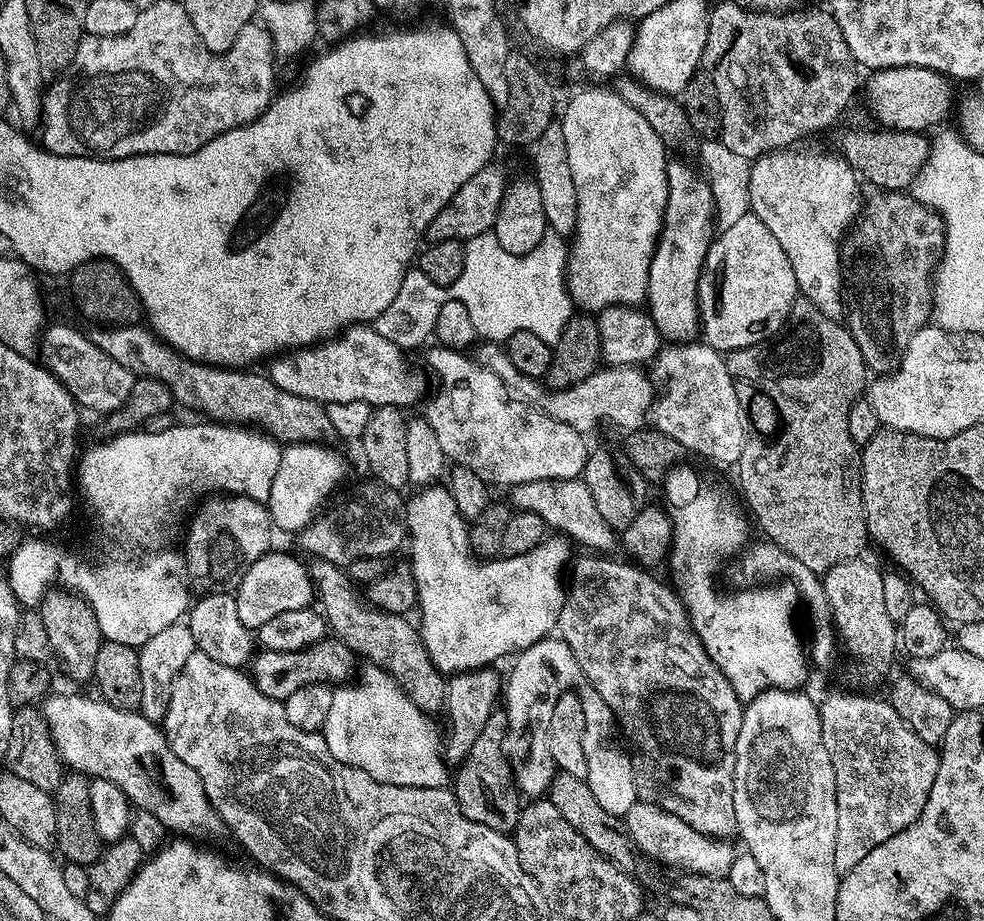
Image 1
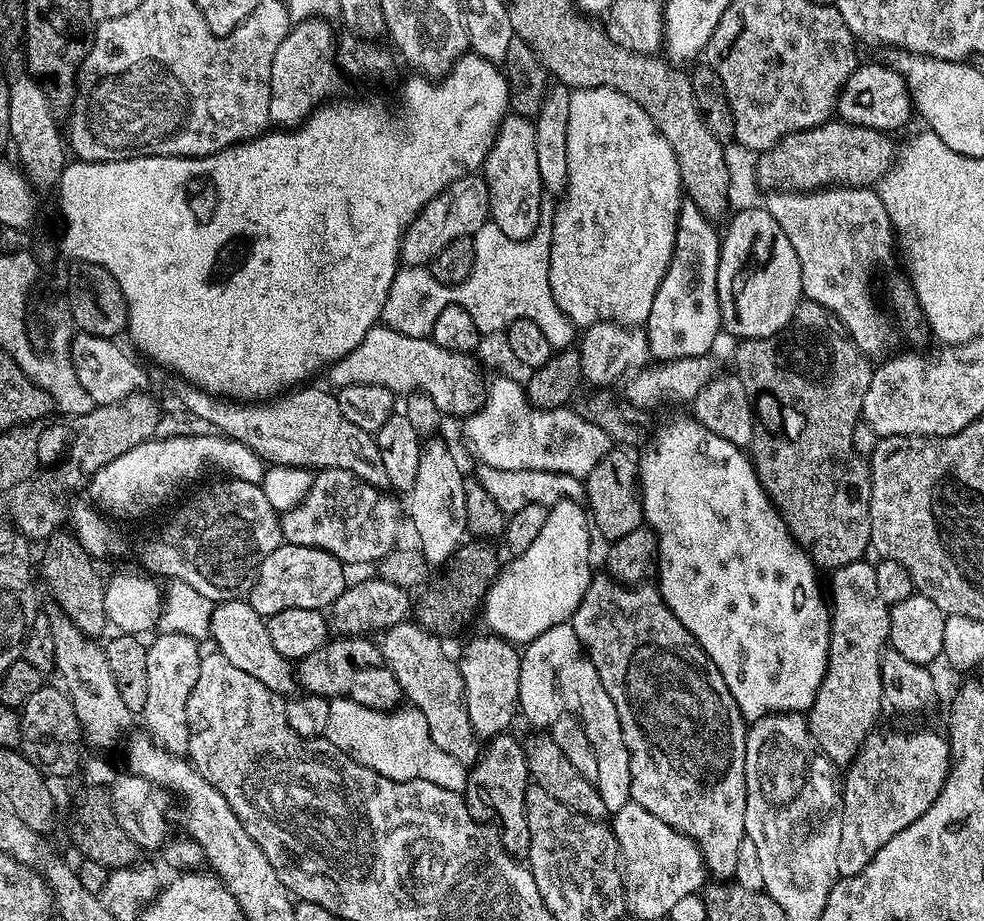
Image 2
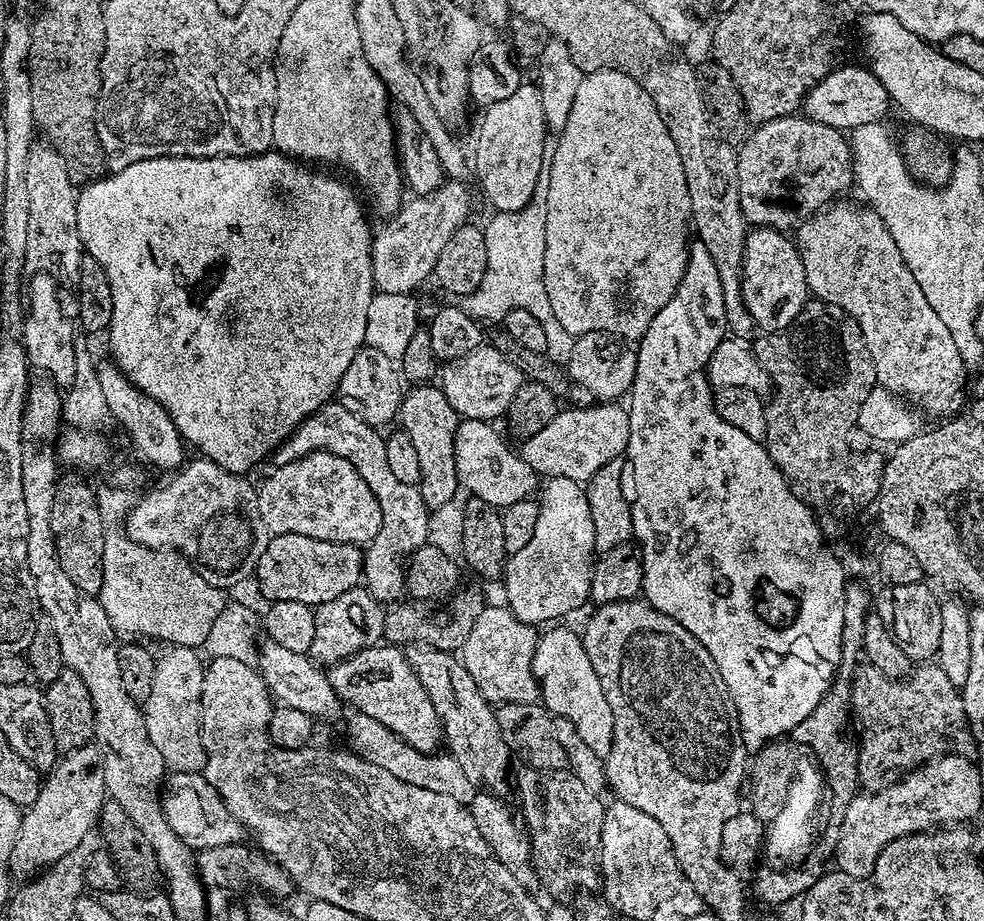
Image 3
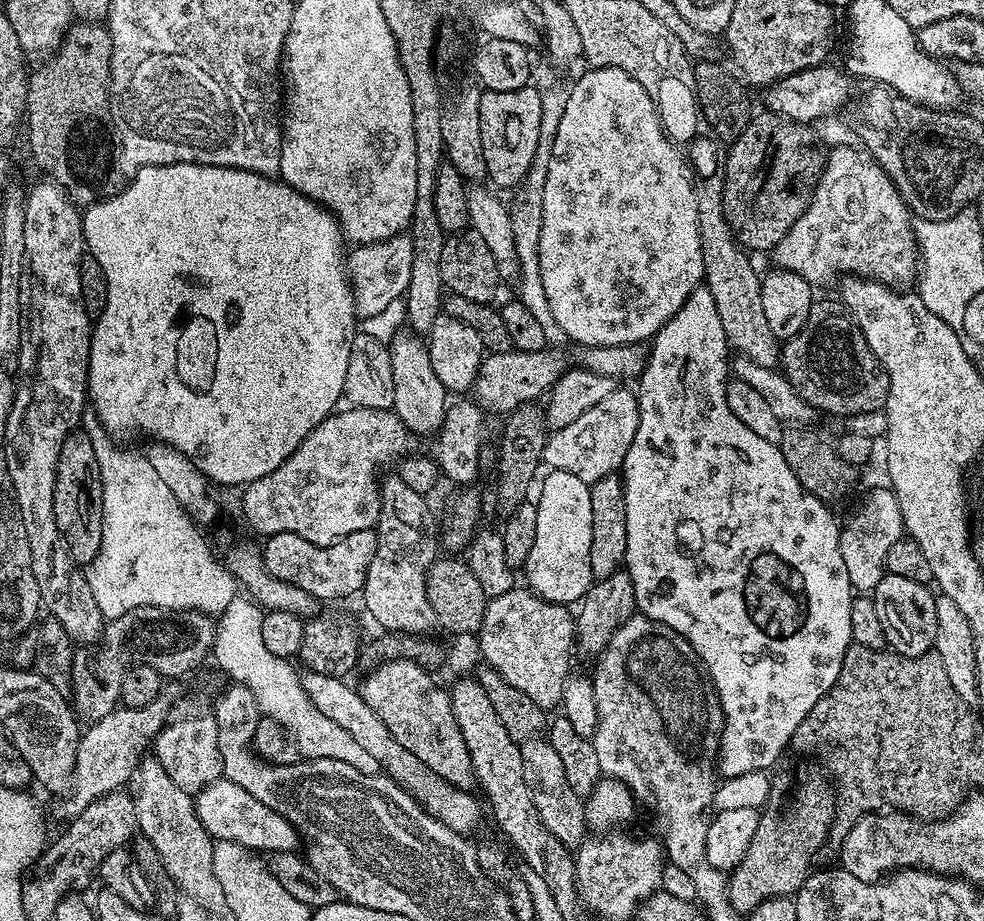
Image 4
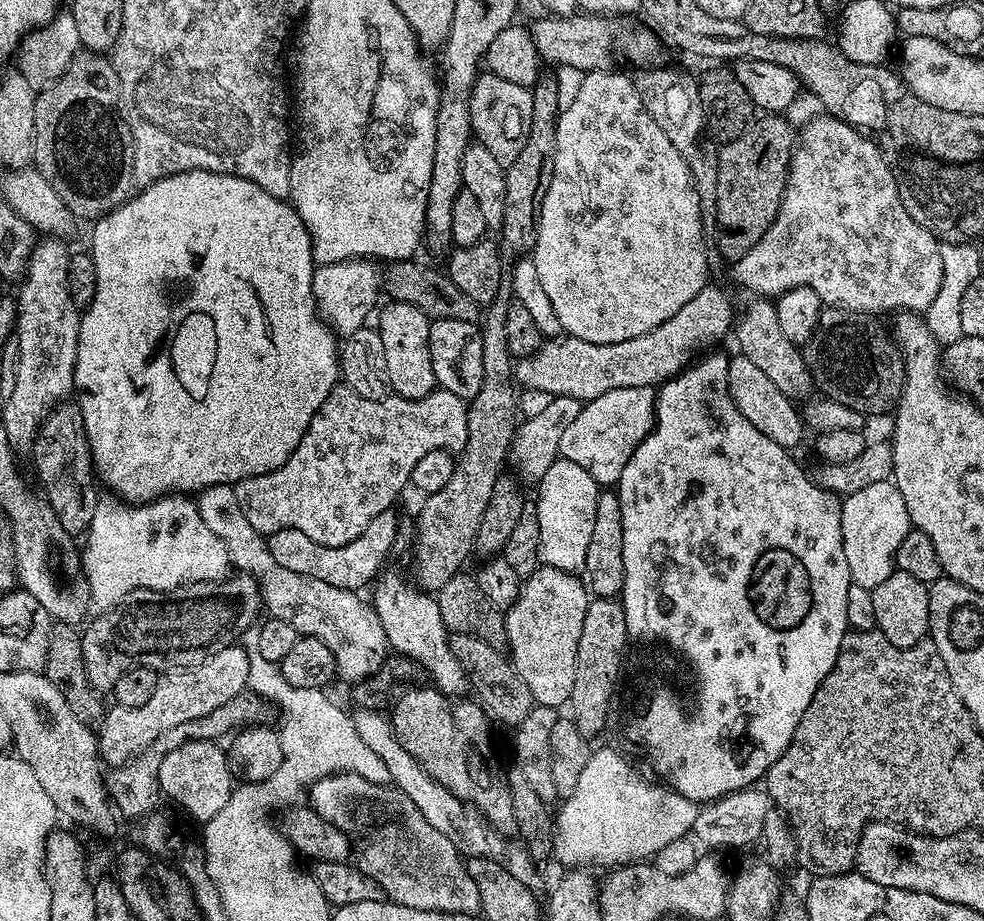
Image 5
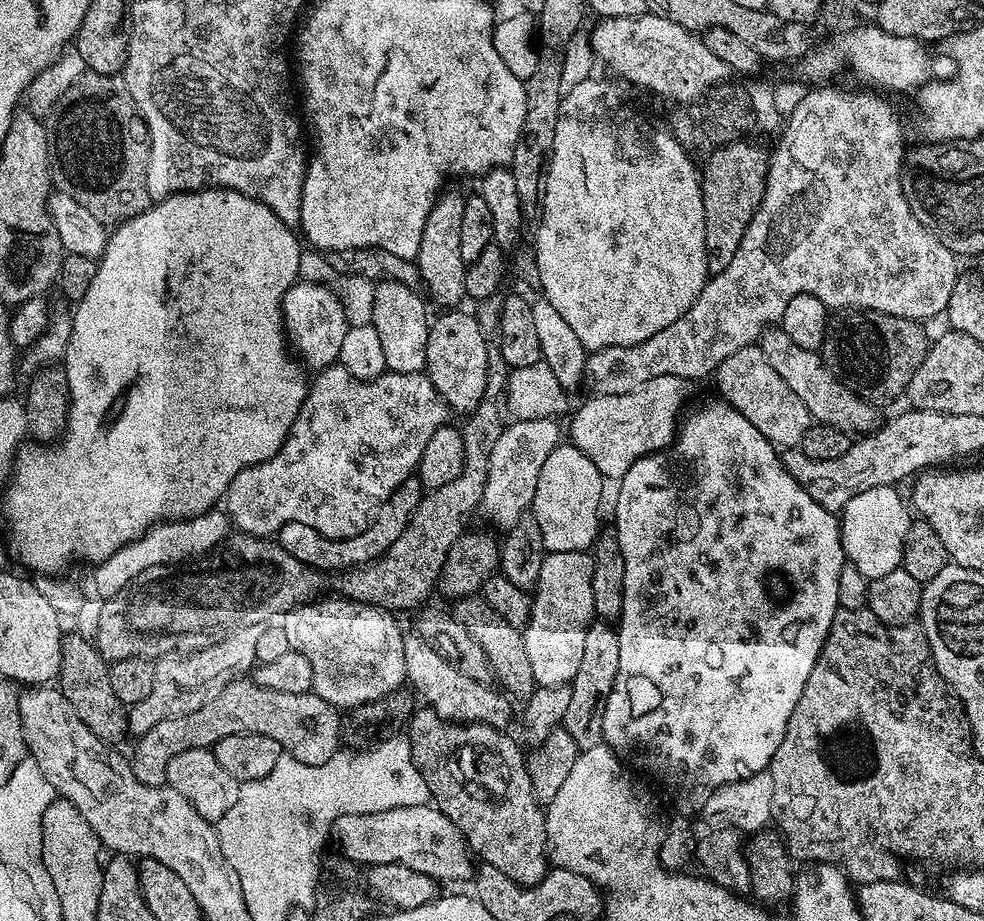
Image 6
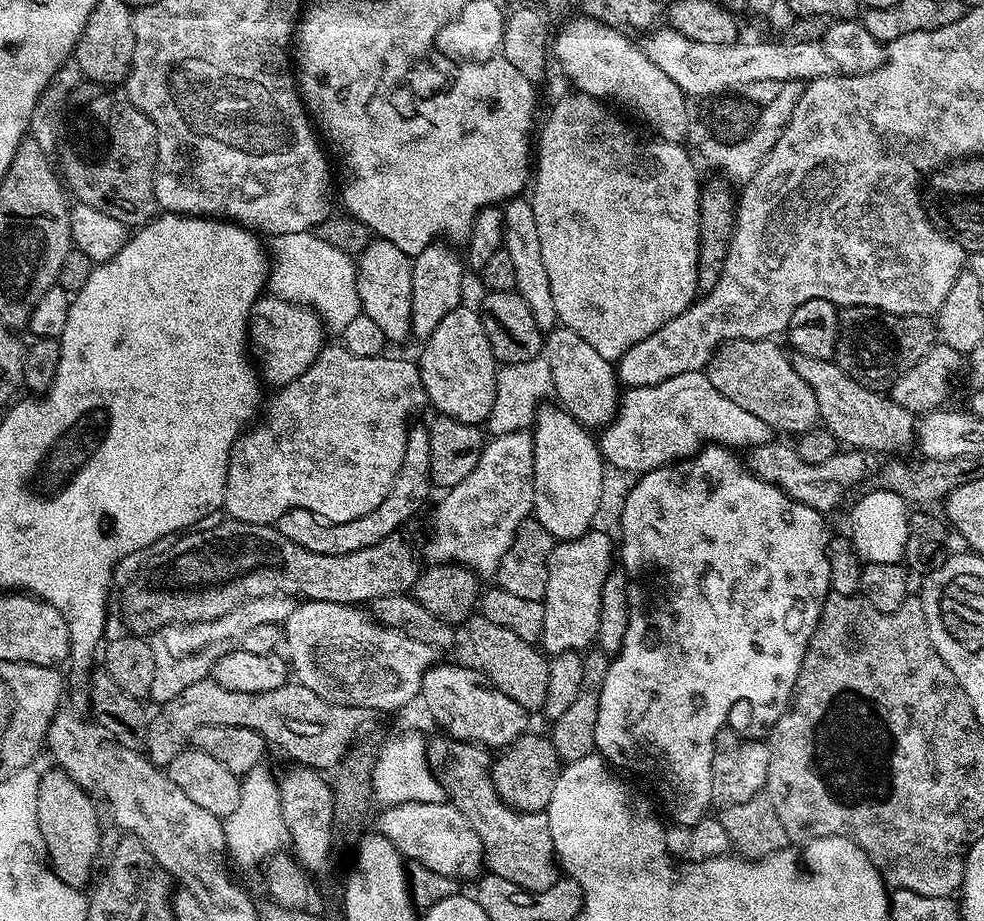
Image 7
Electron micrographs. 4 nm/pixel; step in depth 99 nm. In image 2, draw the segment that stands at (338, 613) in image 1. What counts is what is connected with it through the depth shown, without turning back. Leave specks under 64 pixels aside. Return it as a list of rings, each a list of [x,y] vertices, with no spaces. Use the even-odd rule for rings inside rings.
[[[416,622],[385,628],[381,636],[384,637],[378,640],[378,647],[383,663],[394,674],[394,678],[398,678],[398,686],[407,703],[417,708],[422,718],[426,718],[426,726],[430,726],[430,738],[434,738],[438,750],[446,750],[450,758],[458,758],[458,762],[465,766],[475,764],[481,754],[482,744],[466,708],[459,663],[444,653],[440,645],[441,637],[421,628]]]

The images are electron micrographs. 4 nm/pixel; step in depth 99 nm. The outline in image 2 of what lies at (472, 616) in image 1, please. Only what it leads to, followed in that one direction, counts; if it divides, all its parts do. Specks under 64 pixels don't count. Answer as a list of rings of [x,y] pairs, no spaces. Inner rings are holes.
[[[432,438],[421,447],[418,458],[418,478],[414,486],[406,493],[406,516],[412,519],[412,528],[416,531],[418,547],[427,563],[447,565],[451,561],[452,555],[460,547],[466,536],[468,523],[466,522],[466,494],[464,493],[465,473],[460,473],[460,464],[456,461],[456,456],[443,444],[442,441]],[[559,500],[549,508],[546,526],[542,526],[537,540],[522,555],[512,556],[509,564],[507,561],[501,567],[500,573],[484,595],[482,616],[484,612],[484,624],[488,627],[485,629],[491,635],[501,636],[503,640],[523,646],[538,638],[538,634],[550,630],[550,626],[571,621],[578,602],[582,600],[582,594],[586,594],[588,584],[594,575],[593,569],[588,569],[588,555],[592,552],[592,540],[588,537],[588,528],[590,532],[589,513],[577,501]]]

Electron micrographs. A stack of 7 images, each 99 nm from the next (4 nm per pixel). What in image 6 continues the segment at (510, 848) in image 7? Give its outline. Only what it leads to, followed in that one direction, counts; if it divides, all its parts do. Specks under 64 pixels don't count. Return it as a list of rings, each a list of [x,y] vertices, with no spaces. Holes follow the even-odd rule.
[[[420,706],[412,713],[406,735],[412,744],[412,757],[426,778],[426,786],[432,795],[431,803],[440,809],[454,826],[464,835],[469,849],[483,863],[502,870],[506,878],[525,886],[539,883],[550,871],[548,859],[548,835],[546,834],[546,815],[541,801],[537,800],[527,763],[523,759],[515,760],[512,756],[492,756],[488,760],[488,748],[508,748],[512,740],[507,731],[489,724],[455,724],[442,718],[434,709]]]

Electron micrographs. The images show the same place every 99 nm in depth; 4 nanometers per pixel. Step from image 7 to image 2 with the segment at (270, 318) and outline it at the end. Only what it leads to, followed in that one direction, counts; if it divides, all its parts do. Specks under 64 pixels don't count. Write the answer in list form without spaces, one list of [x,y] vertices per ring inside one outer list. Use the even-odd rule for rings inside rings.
[[[469,174],[458,178],[449,188],[439,192],[404,230],[400,240],[400,259],[405,265],[427,265],[435,256],[442,254],[450,242],[463,236],[471,237],[489,223],[490,194],[483,175]]]

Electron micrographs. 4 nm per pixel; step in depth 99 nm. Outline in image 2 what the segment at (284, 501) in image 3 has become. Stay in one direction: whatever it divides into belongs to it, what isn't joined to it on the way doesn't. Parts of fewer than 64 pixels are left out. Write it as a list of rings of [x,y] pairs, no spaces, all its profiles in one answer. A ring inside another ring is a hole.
[[[325,468],[317,471],[312,477],[312,486],[305,497],[292,509],[279,517],[283,543],[310,546],[318,550],[326,550],[337,556],[345,565],[375,565],[393,548],[397,547],[396,535],[400,532],[400,516],[402,520],[402,504],[395,500],[395,495],[370,486],[359,480],[354,474],[337,468]]]

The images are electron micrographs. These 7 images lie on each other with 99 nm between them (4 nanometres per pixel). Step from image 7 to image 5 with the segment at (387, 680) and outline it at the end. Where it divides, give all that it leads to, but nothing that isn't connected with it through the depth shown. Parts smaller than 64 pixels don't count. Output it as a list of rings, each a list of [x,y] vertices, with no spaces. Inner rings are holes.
[[[233,485],[203,488],[194,503],[198,514],[202,514],[202,522],[222,538],[231,567],[251,576],[260,587],[260,598],[269,617],[290,622],[300,636],[313,636],[324,642],[330,648],[330,654],[334,654],[336,675],[341,681],[359,682],[375,674],[390,655],[390,649],[386,630],[382,622],[378,622],[375,608],[365,597],[364,600],[360,597],[363,595],[278,566],[270,554],[267,539],[246,522]]]

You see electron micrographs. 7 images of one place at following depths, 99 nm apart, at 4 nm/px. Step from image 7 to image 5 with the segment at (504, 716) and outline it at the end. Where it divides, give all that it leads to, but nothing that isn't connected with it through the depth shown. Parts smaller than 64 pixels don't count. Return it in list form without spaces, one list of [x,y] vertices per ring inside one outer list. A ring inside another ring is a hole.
[[[381,571],[375,581],[371,589],[373,592],[372,596],[370,595],[370,603],[378,614],[378,622],[382,622],[386,630],[389,649],[405,656],[423,671],[425,668],[432,679],[429,681],[440,691],[453,698],[459,697],[459,692],[466,688],[466,673],[448,645],[450,631],[439,614],[437,597],[421,590],[407,575],[399,576],[396,572],[388,571]]]

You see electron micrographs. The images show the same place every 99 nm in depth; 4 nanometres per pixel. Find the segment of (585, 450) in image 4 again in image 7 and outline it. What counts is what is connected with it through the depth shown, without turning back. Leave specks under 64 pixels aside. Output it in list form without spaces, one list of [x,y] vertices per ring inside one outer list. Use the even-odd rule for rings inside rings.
[[[687,372],[666,378],[666,382],[658,382],[654,386],[627,389],[623,393],[620,407],[616,409],[616,417],[599,433],[598,447],[601,457],[611,467],[613,464],[616,468],[643,474],[664,464],[695,456],[705,445],[723,444],[733,450],[751,450],[759,444],[767,444],[769,439],[768,424],[762,422],[758,414],[750,414],[750,410],[742,410],[738,402],[730,402],[726,394],[718,394],[704,372]]]

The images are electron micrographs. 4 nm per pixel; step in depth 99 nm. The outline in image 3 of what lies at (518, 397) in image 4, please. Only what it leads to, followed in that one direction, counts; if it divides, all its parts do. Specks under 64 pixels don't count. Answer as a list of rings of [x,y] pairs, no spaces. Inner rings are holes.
[[[481,346],[466,354],[466,358],[445,363],[438,376],[438,386],[446,394],[446,402],[450,402],[457,416],[489,422],[496,422],[499,416],[501,419],[507,413],[514,394],[518,394],[525,383],[518,366],[510,363],[495,346]]]

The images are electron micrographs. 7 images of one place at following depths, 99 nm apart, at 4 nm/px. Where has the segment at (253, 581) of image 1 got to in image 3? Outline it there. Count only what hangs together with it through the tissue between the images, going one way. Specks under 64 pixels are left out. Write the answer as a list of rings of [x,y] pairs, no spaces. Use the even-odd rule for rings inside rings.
[[[282,534],[273,536],[266,546],[265,553],[259,558],[254,575],[254,583],[260,587],[265,601],[285,600],[286,602],[302,602],[303,604],[317,605],[330,602],[351,588],[361,583],[364,570],[364,552],[355,544],[335,544],[322,542],[314,538],[306,538],[302,534]]]

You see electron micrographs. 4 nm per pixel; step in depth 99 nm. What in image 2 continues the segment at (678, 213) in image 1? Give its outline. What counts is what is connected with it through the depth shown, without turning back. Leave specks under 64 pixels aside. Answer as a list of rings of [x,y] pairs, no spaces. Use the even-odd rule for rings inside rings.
[[[681,203],[670,264],[658,286],[658,294],[654,294],[654,306],[650,306],[646,325],[648,350],[657,361],[707,356],[713,351],[716,335],[722,332],[716,289],[722,236],[716,228],[717,225],[702,214],[698,205]]]

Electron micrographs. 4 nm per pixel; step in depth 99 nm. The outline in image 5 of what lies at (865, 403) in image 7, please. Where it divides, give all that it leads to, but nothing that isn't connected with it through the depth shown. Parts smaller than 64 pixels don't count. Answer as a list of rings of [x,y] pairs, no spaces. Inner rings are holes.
[[[756,298],[751,302],[753,304],[741,316],[739,313],[734,324],[734,337],[736,336],[736,344],[740,347],[737,348],[739,355],[750,358],[750,362],[760,367],[766,378],[770,378],[770,382],[774,382],[774,386],[778,386],[778,390],[782,390],[782,394],[786,394],[793,402],[807,401],[813,395],[814,385],[810,370],[804,365],[803,351],[792,344],[786,334],[782,334],[771,299]]]

